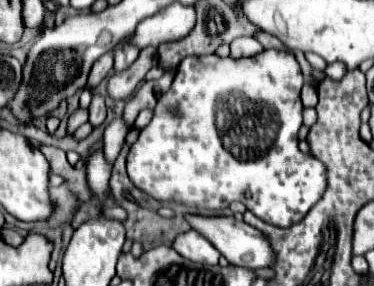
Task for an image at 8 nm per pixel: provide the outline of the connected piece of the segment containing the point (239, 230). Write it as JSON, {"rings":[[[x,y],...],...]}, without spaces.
{"rings":[[[188,217],[192,229],[204,235],[232,265],[248,267],[248,269],[270,269],[276,263],[276,251],[270,245],[270,239],[258,231],[256,227],[244,223],[236,217]]]}

